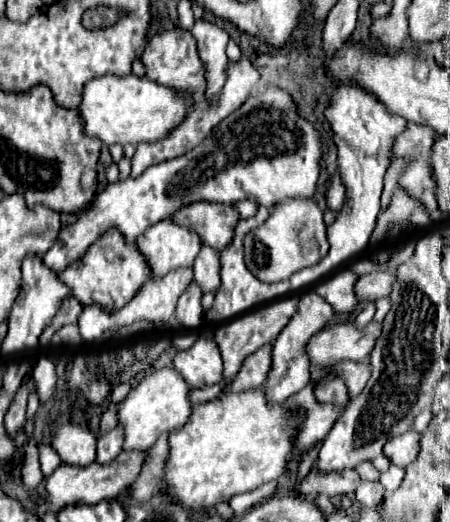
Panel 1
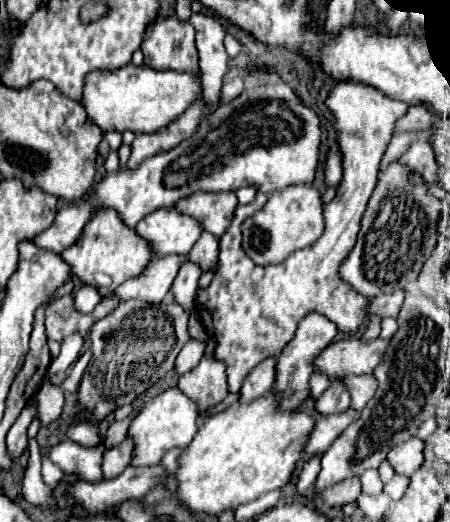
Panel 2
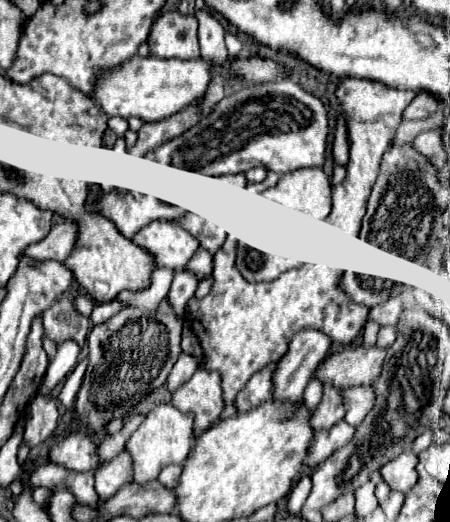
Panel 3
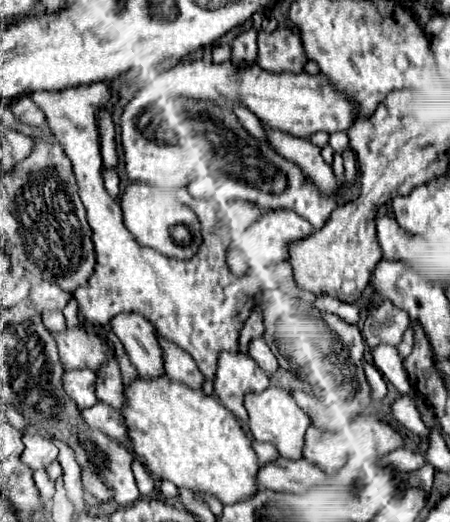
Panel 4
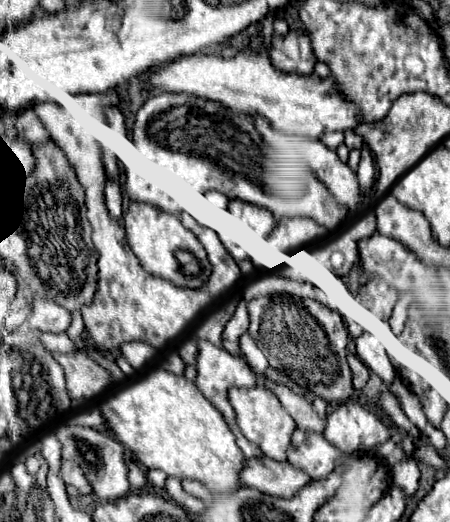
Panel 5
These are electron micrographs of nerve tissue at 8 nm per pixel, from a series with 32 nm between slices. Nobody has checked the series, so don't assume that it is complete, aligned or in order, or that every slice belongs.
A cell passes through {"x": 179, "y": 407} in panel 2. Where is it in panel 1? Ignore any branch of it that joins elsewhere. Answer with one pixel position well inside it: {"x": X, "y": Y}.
{"x": 162, "y": 403}

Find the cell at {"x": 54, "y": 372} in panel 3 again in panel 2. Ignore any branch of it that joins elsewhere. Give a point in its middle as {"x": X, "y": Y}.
{"x": 70, "y": 349}

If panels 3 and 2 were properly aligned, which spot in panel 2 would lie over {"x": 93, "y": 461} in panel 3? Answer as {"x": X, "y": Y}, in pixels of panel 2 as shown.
{"x": 101, "y": 441}

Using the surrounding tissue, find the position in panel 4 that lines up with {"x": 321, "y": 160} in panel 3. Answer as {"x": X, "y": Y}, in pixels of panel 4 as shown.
{"x": 132, "y": 172}

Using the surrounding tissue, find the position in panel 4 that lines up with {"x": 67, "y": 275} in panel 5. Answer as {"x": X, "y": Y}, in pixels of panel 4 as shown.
{"x": 62, "y": 253}

